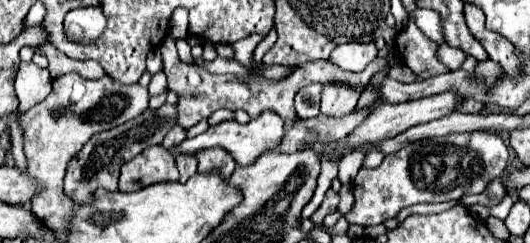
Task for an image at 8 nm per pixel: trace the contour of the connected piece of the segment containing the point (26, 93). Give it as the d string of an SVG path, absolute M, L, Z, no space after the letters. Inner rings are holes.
M22 63L16 77L16 95L20 99L18 111L28 111L34 103L40 103L52 89L52 77L46 69L34 63Z

